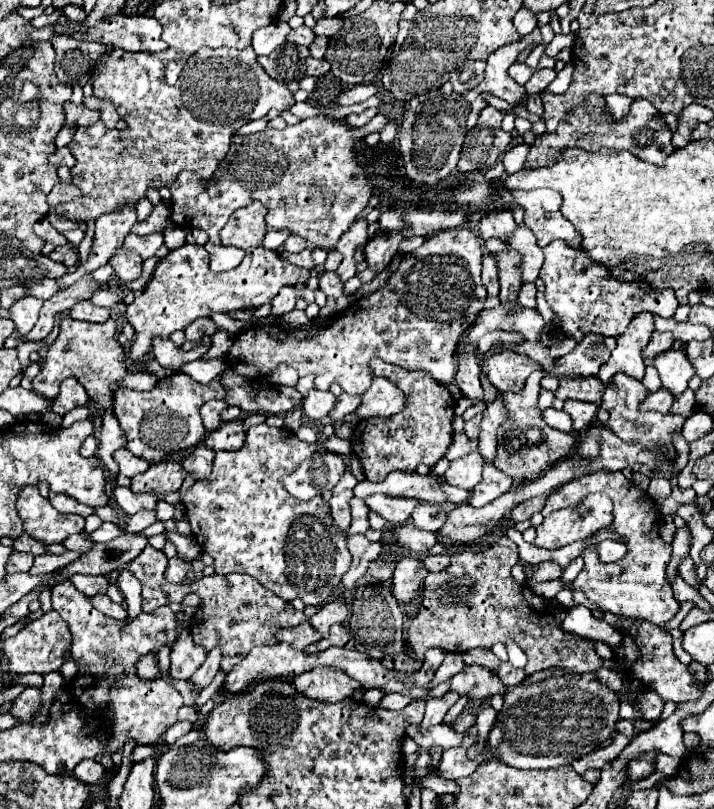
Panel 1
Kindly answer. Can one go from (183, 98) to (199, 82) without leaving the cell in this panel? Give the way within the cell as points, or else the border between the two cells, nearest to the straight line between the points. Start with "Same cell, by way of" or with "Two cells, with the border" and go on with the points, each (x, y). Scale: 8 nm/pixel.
Same cell, by way of (194, 91)

